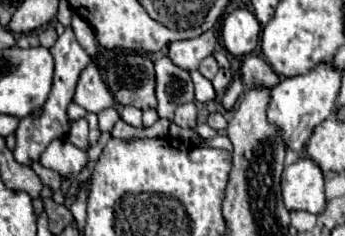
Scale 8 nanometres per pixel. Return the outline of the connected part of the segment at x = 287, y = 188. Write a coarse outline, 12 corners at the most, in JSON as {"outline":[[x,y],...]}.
{"outline":[[299,157],[281,175],[289,211],[325,209],[323,173]]}

